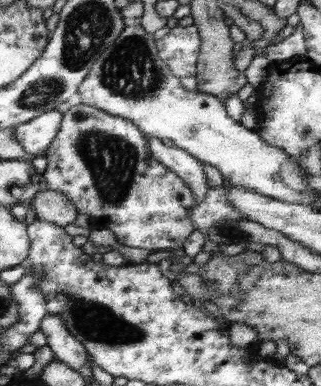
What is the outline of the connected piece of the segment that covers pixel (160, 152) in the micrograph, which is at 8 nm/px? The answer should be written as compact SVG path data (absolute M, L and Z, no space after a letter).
M148 135L146 138L152 154L189 184L195 199L203 201L211 188L207 184L207 177L203 170L204 163L183 149L175 146L168 147L161 142L161 139Z

